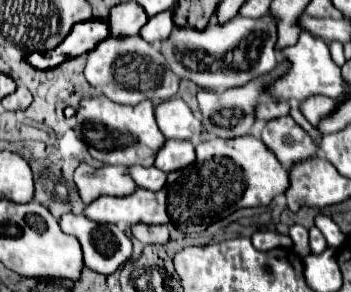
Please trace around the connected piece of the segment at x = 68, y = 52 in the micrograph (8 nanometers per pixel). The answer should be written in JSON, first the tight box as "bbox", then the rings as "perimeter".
{"bbox":[25,19,109,69],"perimeter":[[[99,19],[83,21],[71,29],[71,33],[63,39],[63,43],[59,43],[59,47],[45,53],[31,53],[25,57],[25,63],[35,69],[57,67],[59,63],[65,63],[67,59],[85,55],[107,37],[109,37],[109,31],[105,21],[99,21]]]}

